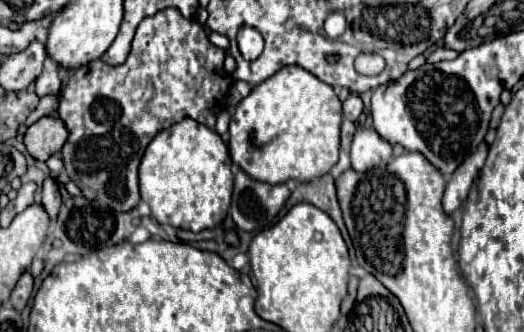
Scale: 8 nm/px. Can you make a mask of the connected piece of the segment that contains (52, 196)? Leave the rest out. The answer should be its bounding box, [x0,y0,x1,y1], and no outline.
[41,178,61,224]

